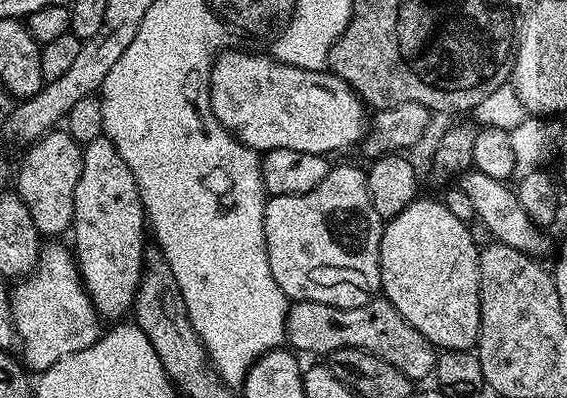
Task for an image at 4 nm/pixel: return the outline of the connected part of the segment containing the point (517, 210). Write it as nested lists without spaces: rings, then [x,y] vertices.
[[[472,167],[466,173],[458,174],[457,187],[465,191],[465,195],[469,195],[478,224],[483,224],[495,236],[492,238],[498,244],[508,245],[536,259],[543,259],[550,251],[551,241],[543,234],[546,232],[535,225],[533,219],[529,219],[529,215],[525,215],[525,211],[519,206],[518,192],[508,182],[493,179],[480,169]]]

